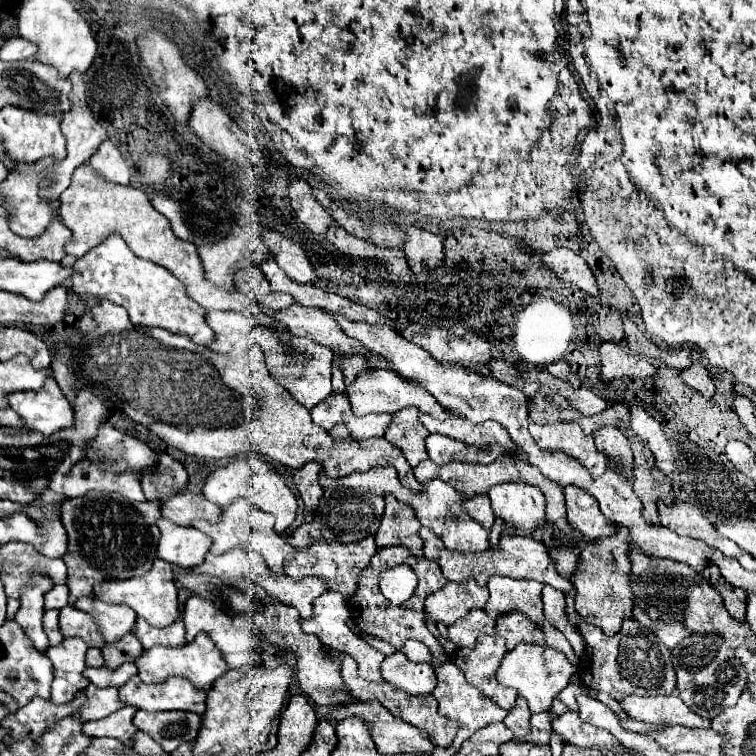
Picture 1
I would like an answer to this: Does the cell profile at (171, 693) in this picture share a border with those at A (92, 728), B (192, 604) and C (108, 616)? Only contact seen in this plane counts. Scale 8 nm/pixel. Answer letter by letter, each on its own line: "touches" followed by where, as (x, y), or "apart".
A: touches (132, 705)
B: apart
C: apart

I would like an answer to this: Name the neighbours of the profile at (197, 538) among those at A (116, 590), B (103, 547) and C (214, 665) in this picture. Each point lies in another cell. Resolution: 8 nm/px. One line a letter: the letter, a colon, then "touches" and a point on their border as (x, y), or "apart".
A: touches (167, 561)
B: touches (159, 536)
C: apart

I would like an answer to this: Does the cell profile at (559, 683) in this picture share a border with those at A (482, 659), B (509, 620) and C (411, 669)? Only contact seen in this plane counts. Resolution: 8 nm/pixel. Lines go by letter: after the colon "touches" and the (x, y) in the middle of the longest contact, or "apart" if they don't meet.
A: touches (499, 680)
B: touches (527, 642)
C: apart

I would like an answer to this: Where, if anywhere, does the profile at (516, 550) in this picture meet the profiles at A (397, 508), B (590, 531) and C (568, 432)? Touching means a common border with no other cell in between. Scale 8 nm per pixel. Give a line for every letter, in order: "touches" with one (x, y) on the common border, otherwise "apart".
A: touches (422, 540)
B: apart
C: apart

